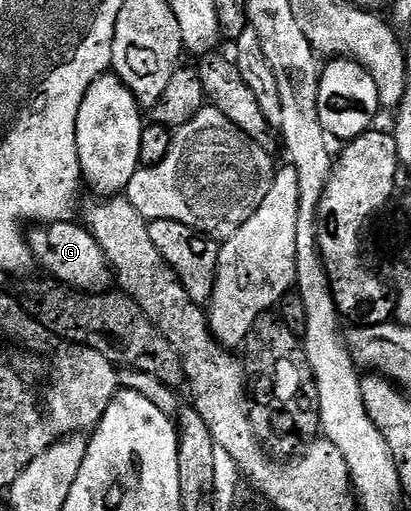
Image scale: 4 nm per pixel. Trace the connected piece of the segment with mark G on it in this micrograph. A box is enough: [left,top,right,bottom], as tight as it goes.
[28,221,112,292]

